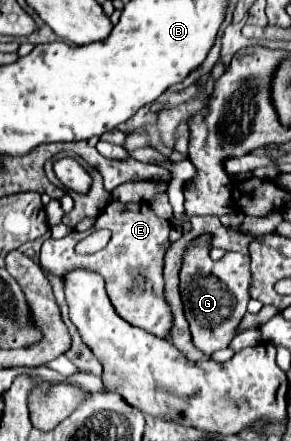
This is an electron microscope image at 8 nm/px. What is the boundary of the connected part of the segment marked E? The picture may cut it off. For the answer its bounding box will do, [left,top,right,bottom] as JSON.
[40,200,172,338]

